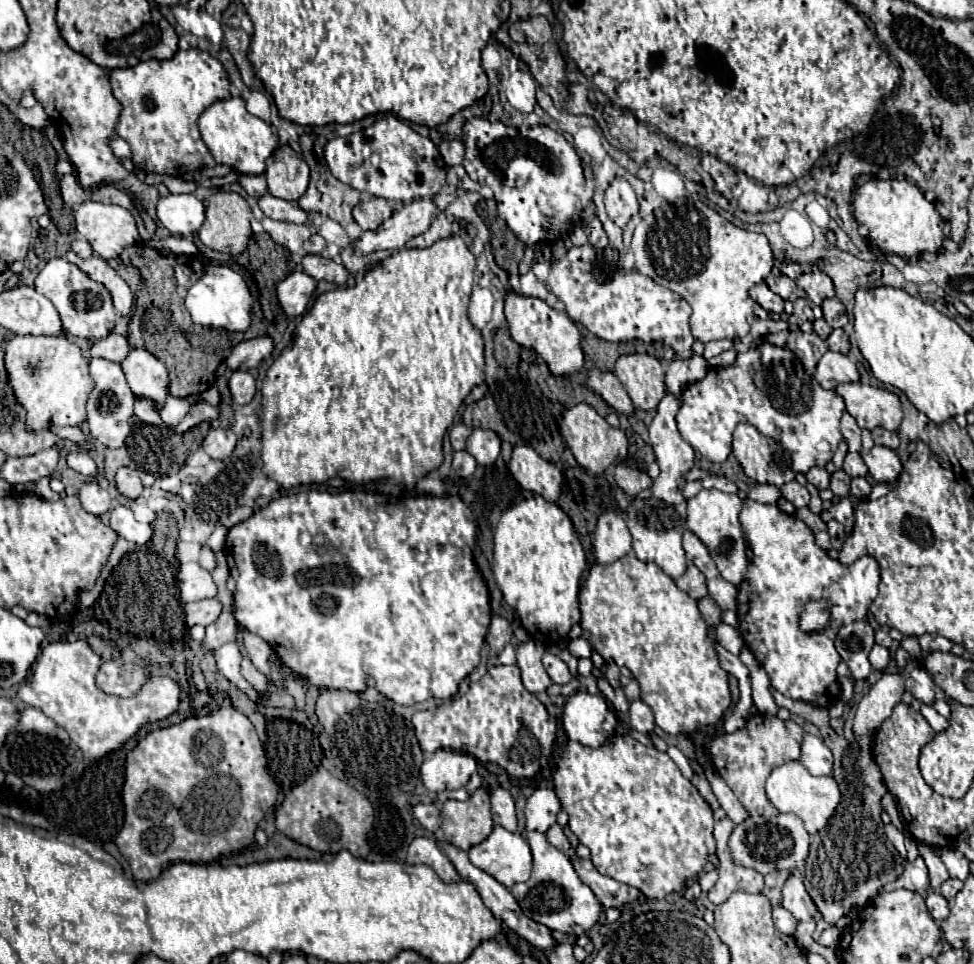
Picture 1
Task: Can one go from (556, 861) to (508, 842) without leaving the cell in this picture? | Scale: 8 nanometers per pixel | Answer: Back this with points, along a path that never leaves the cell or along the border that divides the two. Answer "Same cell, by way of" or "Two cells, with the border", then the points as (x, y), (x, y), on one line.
Two cells, with the border (510, 888), (513, 885), (515, 885), (515, 883), (522, 883), (528, 881), (532, 873), (532, 853), (525, 837)

